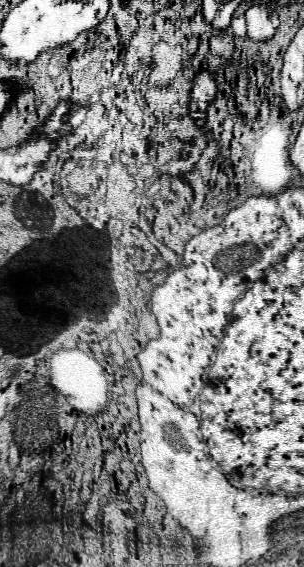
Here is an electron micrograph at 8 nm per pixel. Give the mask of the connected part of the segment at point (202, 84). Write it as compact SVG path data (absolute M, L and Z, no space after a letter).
M201 71L195 77L195 87L191 91L191 117L199 127L205 123L205 109L209 101L215 99L215 93L217 93L215 79L207 71Z

